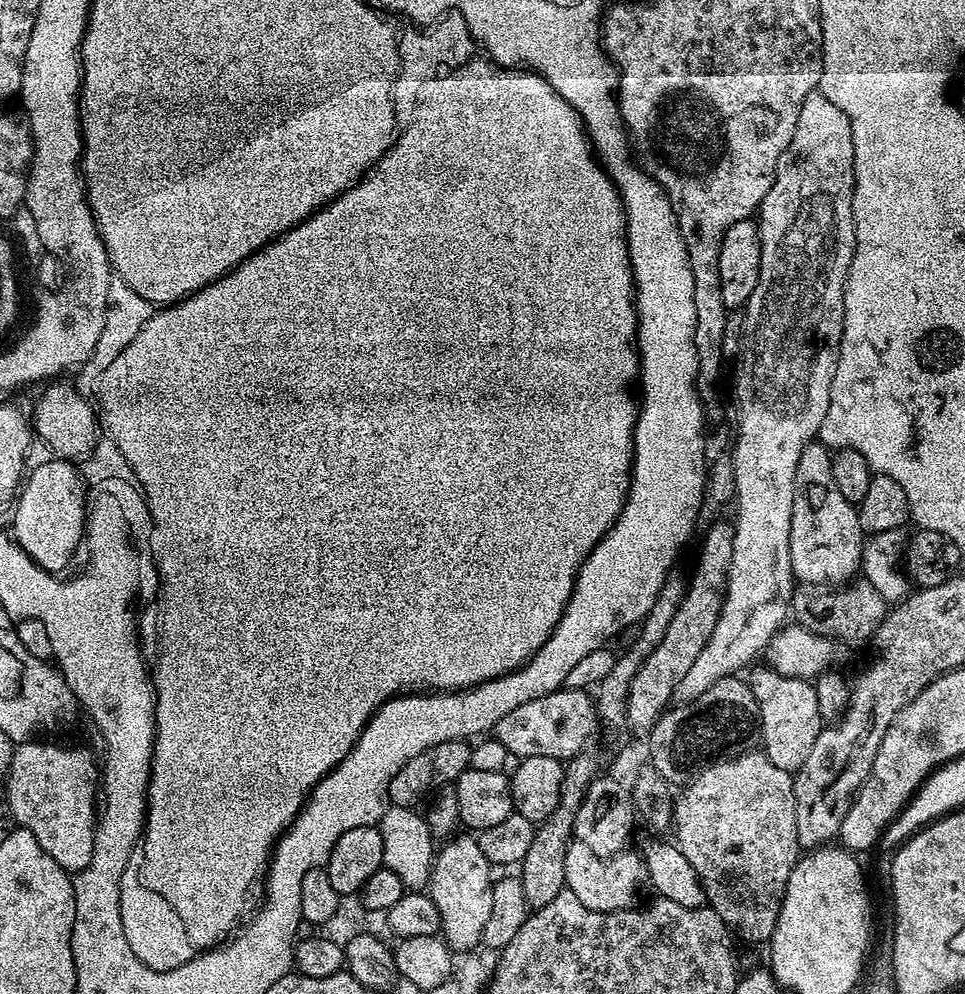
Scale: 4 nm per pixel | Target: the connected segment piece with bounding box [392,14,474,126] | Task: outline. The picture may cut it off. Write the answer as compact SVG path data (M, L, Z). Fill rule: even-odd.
M445 14L439 20L425 23L423 26L408 26L398 36L400 45L400 69L396 72L396 86L392 89L392 105L397 125L411 122L418 111L420 91L424 83L432 79L441 70L461 68L473 59L474 41L472 31L459 14Z

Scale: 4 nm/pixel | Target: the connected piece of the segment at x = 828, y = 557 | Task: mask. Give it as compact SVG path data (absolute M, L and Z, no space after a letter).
M819 442L808 444L806 450L802 450L802 458L798 458L794 478L794 514L790 518L790 566L793 577L800 584L843 586L861 571L866 533L860 524L857 505L846 502L842 490L838 490L838 482L834 482L832 458L830 449Z

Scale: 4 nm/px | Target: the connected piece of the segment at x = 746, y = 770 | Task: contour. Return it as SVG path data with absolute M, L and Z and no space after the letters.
M749 750L741 752L738 756L716 758L711 762L705 763L703 767L679 789L672 806L672 828L674 829L674 833L676 832L674 843L676 847L682 850L682 854L686 854L686 862L690 862L690 866L694 866L694 870L698 874L698 878L704 887L704 899L707 907L715 910L722 918L722 922L726 922L729 929L731 929L737 937L740 935L742 939L749 940L752 944L760 944L763 940L764 943L771 941L772 935L774 934L774 926L778 922L780 907L784 901L786 882L790 878L790 874L794 870L797 860L799 860L802 855L802 849L798 842L798 818L796 817L796 803L794 802L793 779L793 773L787 772L786 770L778 770L778 766L774 766L774 762L770 762L770 758L765 756L763 751Z

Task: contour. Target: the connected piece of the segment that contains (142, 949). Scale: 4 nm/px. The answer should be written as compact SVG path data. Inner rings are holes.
M125 872L119 882L119 913L122 919L122 930L126 942L134 956L146 967L156 972L168 972L192 960L196 949L190 942L186 926L178 917L170 902L151 890L135 872Z

